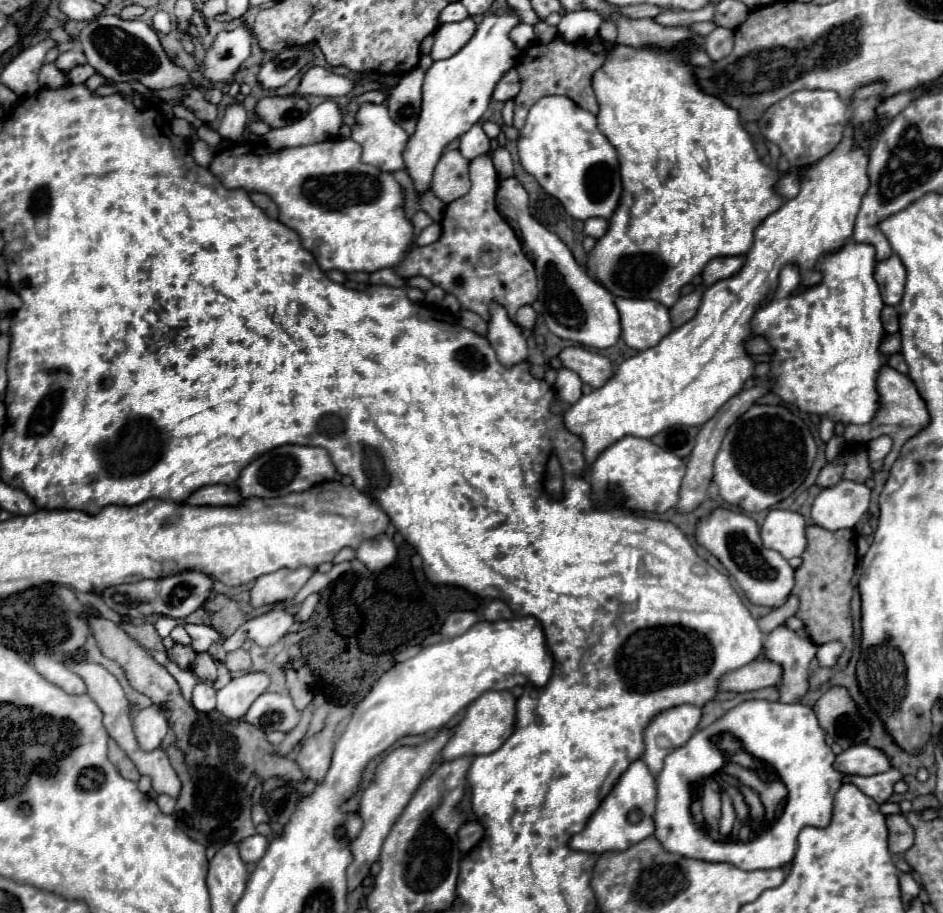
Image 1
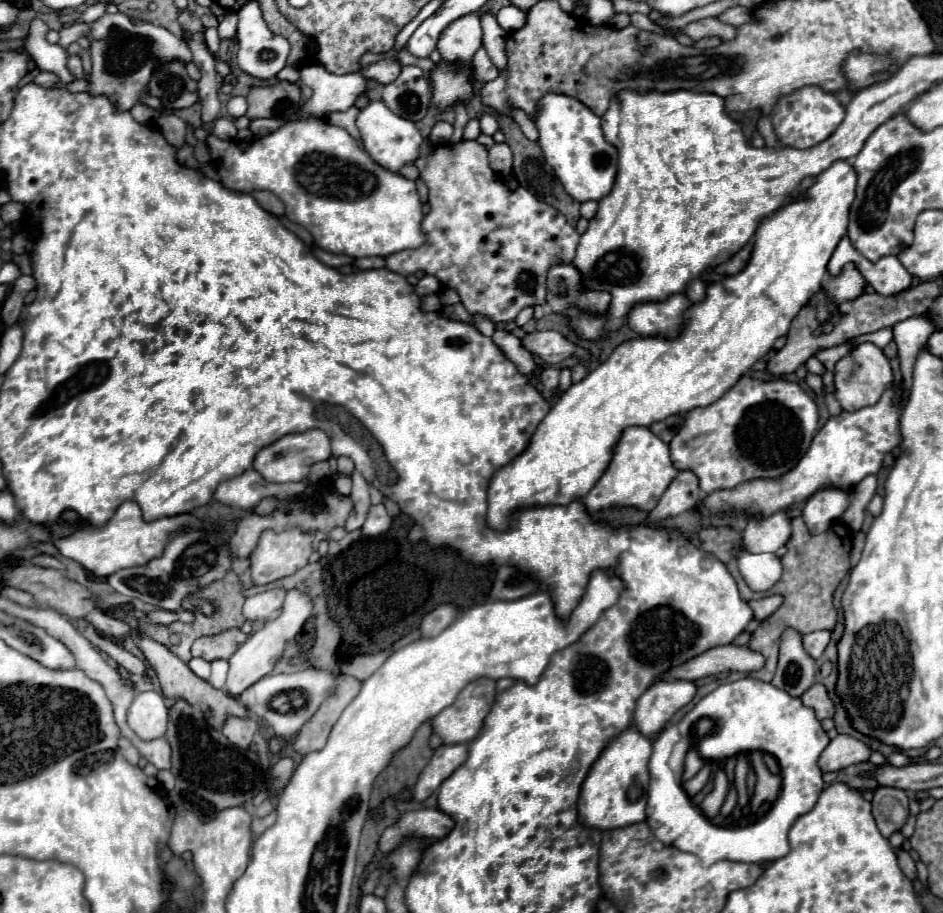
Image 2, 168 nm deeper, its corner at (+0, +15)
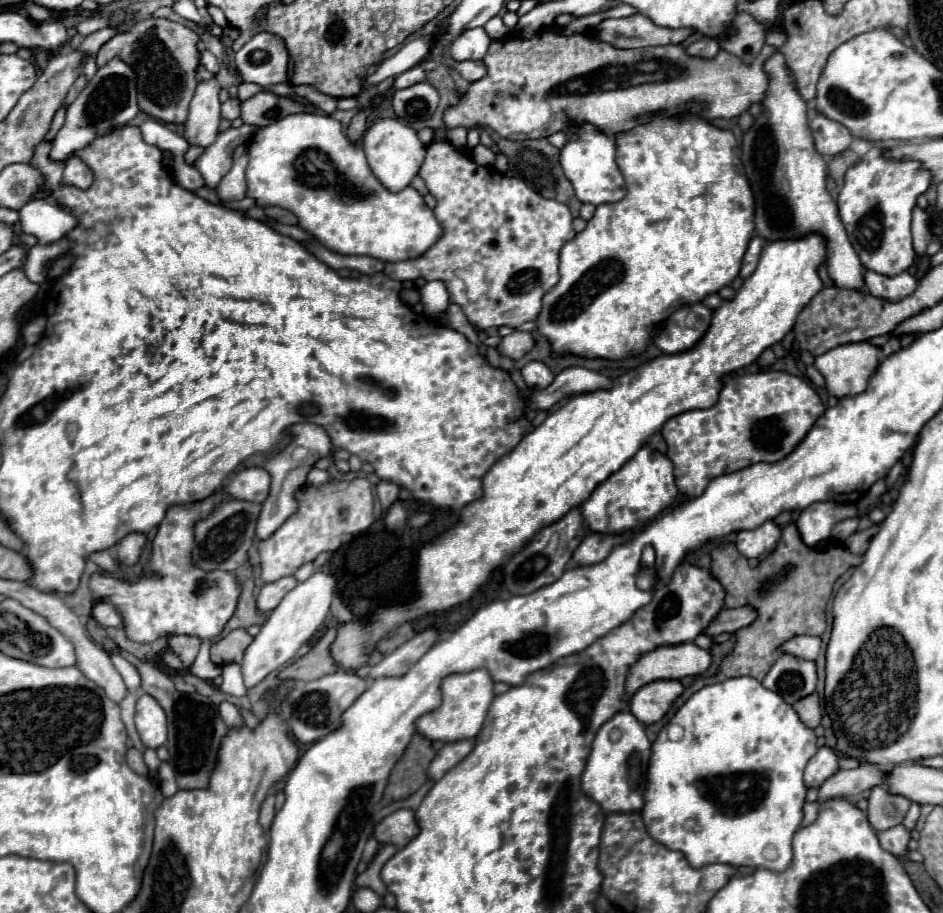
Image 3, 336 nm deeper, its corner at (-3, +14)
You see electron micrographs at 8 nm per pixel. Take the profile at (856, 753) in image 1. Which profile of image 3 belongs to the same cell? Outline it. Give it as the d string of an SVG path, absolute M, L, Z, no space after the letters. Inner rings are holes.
M821 747L815 757L805 767L805 783L807 787L819 787L825 779L839 771L839 755L831 747Z

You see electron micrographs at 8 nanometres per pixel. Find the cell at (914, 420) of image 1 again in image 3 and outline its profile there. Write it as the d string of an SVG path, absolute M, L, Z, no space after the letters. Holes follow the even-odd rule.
M869 341L841 345L815 357L815 367L827 381L827 391L835 397L855 397L869 385L869 377L879 367L879 347Z

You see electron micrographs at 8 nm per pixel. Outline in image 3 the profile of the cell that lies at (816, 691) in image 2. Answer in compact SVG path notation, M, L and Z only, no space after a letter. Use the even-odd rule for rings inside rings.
M811 693L811 697L803 697L803 701L797 701L793 709L799 713L801 721L807 727L817 727L821 723L821 701L817 693Z

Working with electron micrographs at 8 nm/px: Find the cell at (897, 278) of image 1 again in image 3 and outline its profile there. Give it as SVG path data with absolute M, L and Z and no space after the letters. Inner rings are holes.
M865 271L865 289L869 293L875 293L875 297L899 301L899 297L911 295L915 287L917 287L917 279L909 271L903 271L893 277L887 277L875 271Z

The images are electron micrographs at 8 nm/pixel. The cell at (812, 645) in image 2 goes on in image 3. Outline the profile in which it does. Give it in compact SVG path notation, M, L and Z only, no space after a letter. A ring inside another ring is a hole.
M799 635L793 637L791 641L783 643L783 653L795 653L795 657L803 657L803 659L811 659L815 661L821 649L821 637L813 637L813 635Z

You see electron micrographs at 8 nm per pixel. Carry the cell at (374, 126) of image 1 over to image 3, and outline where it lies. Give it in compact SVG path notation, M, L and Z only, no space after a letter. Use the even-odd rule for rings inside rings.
M395 117L375 119L363 135L363 149L375 177L379 177L379 181L391 191L399 191L407 187L411 179L417 175L425 159L425 145L421 143L417 131Z

